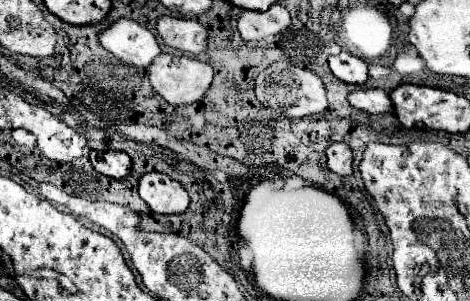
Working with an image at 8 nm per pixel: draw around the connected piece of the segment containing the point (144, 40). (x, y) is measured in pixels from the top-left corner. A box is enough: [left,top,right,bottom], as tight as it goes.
[99,19,161,67]

